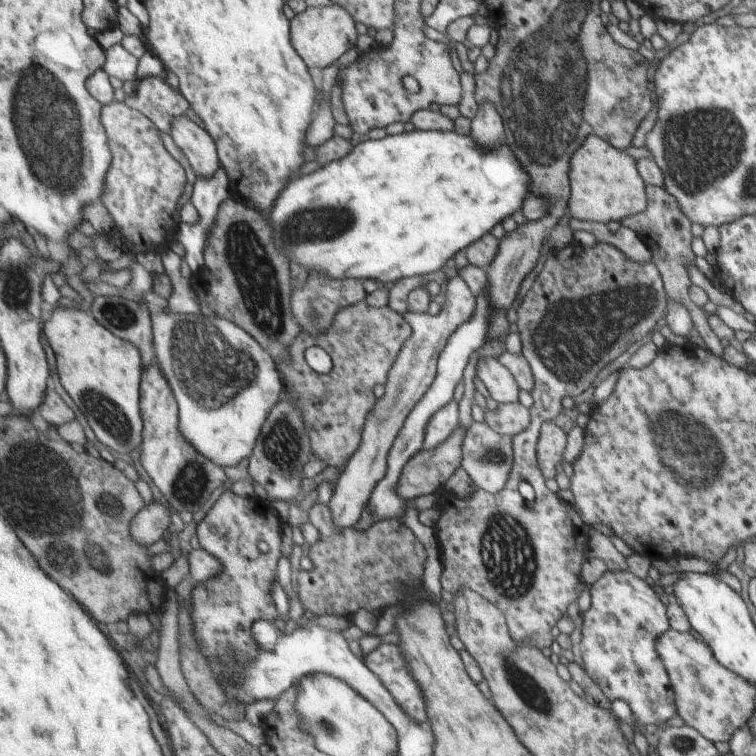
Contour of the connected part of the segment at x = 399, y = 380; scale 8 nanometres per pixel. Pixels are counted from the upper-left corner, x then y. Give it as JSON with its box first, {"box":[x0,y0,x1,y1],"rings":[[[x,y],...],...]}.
{"box":[327,275,475,530],"rings":[[[459,275],[450,278],[445,287],[445,300],[437,314],[430,316],[425,313],[402,314],[410,326],[410,335],[402,342],[399,354],[394,358],[386,381],[382,384],[383,394],[375,401],[374,408],[370,410],[362,426],[361,440],[358,449],[347,460],[339,473],[331,499],[327,506],[331,512],[332,523],[339,530],[351,527],[361,514],[361,508],[370,498],[373,487],[383,478],[386,471],[386,456],[392,442],[399,432],[408,410],[413,408],[424,390],[431,384],[436,373],[436,360],[438,354],[446,343],[447,337],[466,321],[475,308],[475,297],[469,287]]]}

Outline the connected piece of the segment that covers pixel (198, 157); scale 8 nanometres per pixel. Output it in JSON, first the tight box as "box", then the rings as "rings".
{"box":[170,116,221,177],"rings":[[[181,116],[175,120],[170,136],[186,155],[196,176],[210,177],[218,173],[221,164],[218,146],[206,128]]]}

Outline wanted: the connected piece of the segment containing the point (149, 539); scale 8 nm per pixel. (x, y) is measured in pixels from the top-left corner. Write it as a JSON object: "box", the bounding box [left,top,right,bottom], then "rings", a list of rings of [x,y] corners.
{"box":[130,496,171,547],"rings":[[[157,496],[150,505],[145,505],[130,521],[131,536],[144,547],[159,542],[171,524],[167,502]]]}

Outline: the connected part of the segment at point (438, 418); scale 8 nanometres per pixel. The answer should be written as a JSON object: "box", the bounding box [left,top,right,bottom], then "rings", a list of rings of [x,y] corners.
{"box":[422,401,457,452],"rings":[[[449,401],[427,421],[422,448],[427,452],[440,445],[457,428],[457,404]]]}

